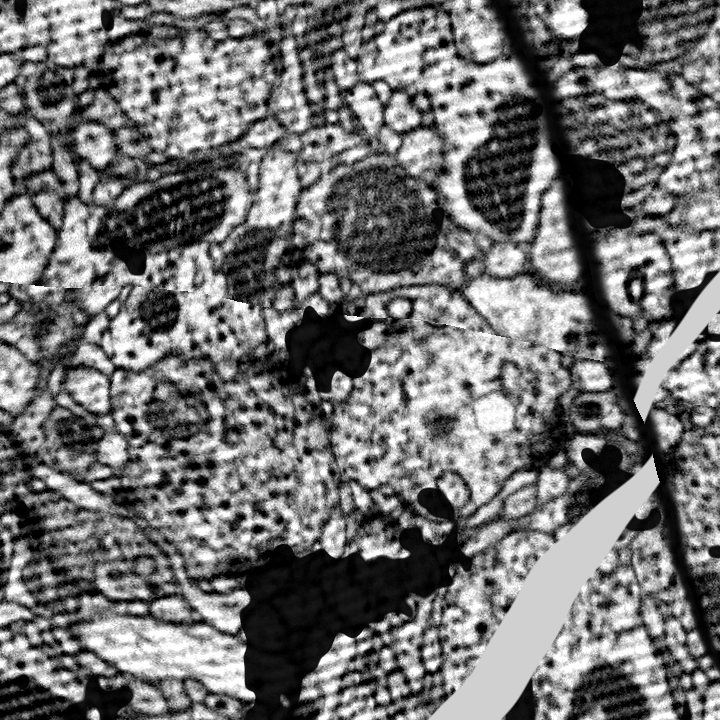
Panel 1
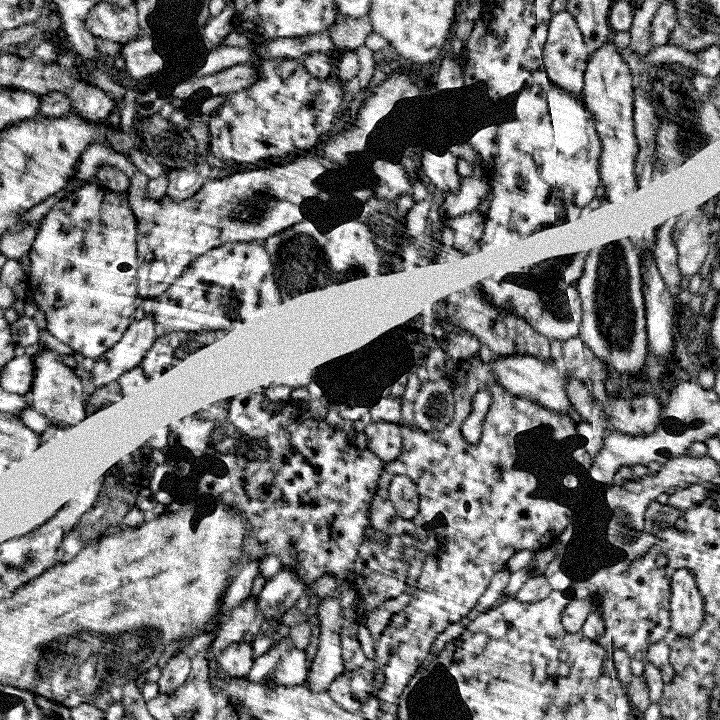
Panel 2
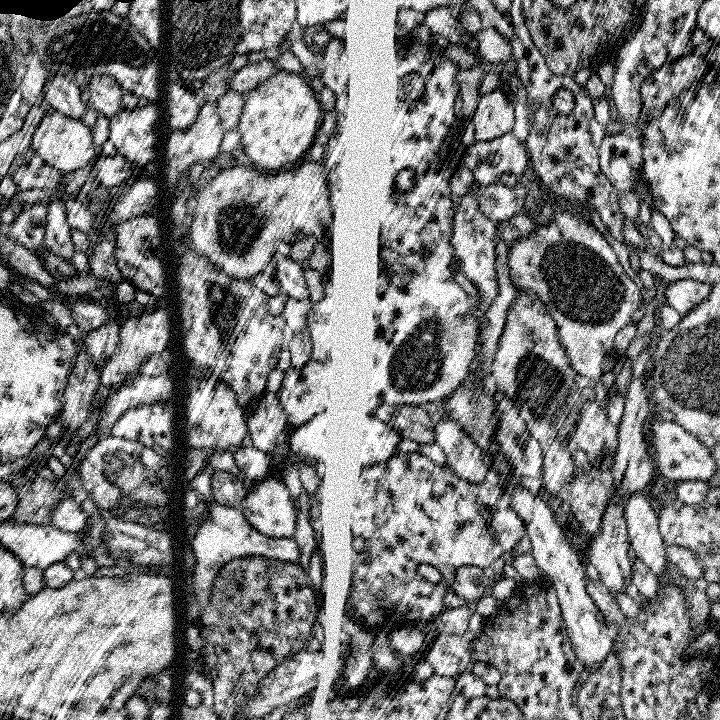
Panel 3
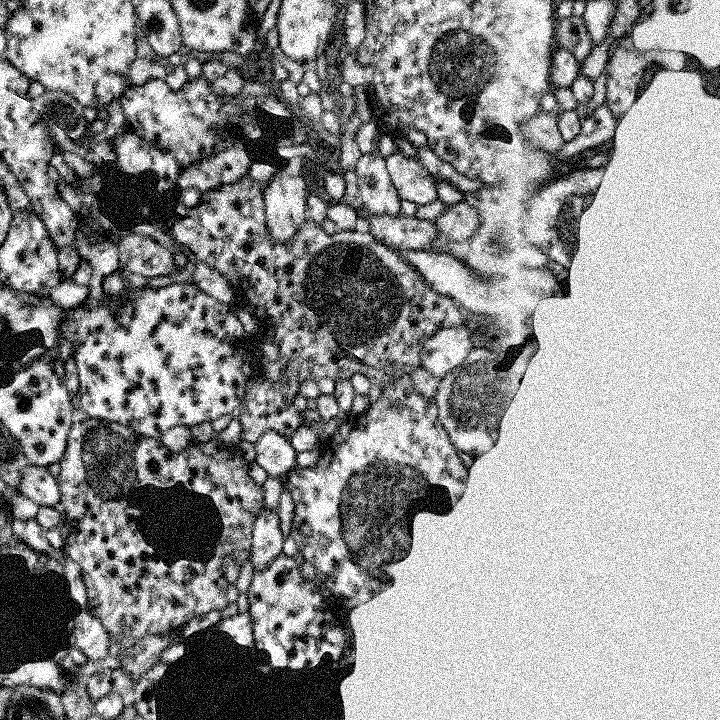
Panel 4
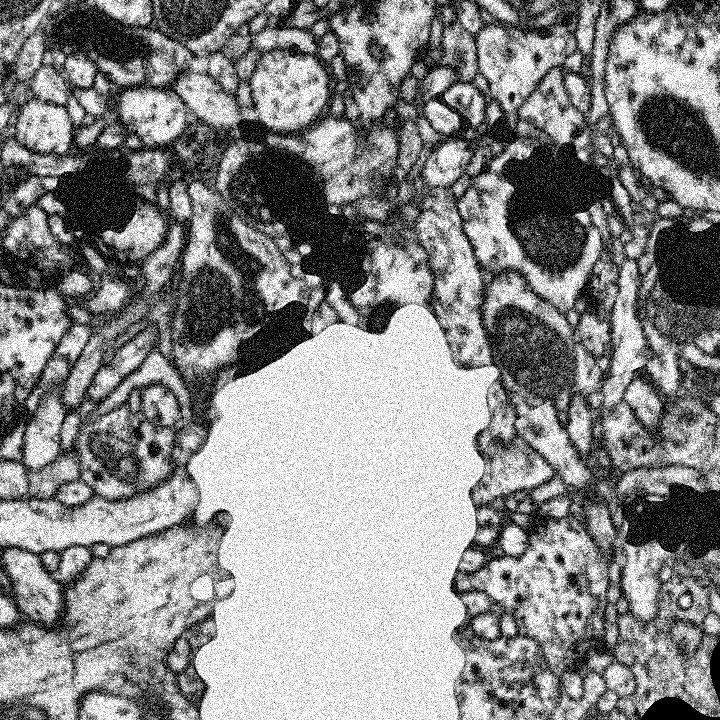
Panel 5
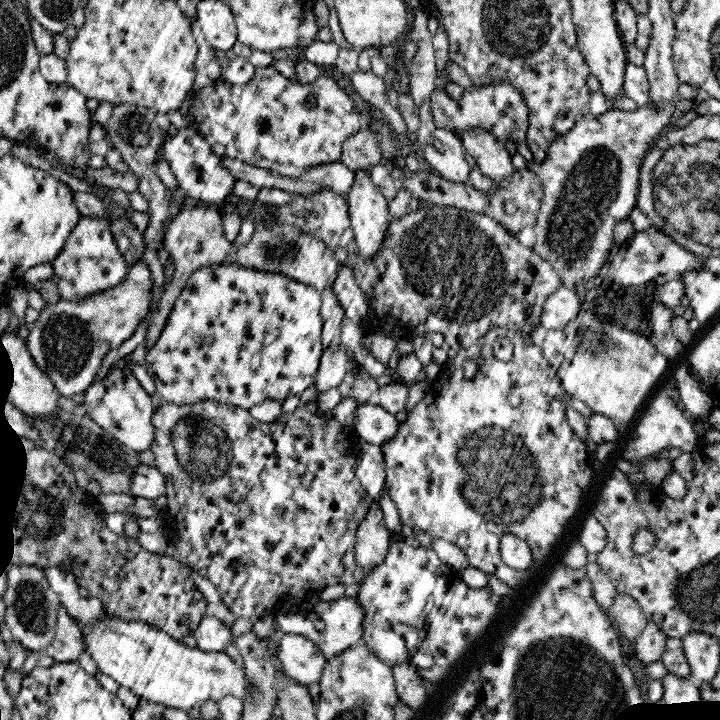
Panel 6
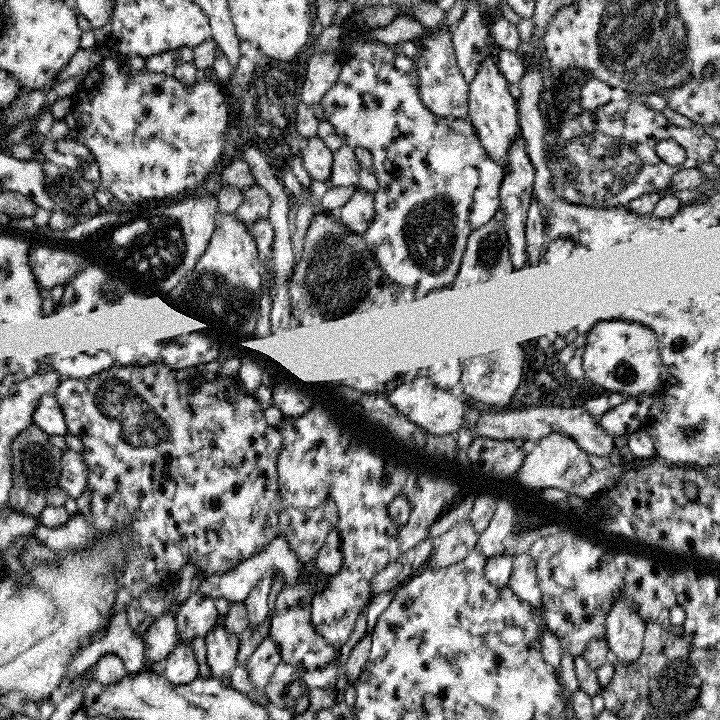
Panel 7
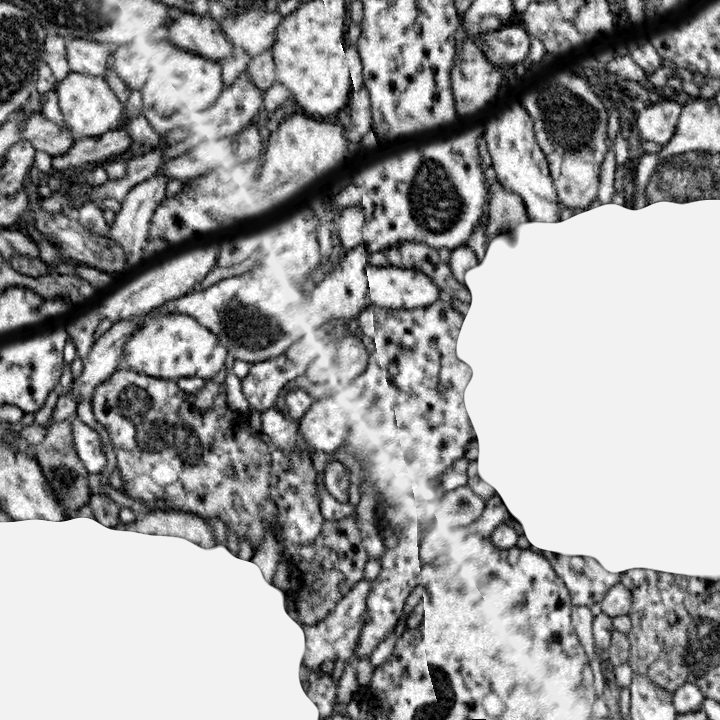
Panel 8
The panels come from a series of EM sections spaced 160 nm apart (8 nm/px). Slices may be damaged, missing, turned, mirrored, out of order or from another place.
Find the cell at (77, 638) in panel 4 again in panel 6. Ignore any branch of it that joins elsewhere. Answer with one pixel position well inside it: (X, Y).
(212, 635)

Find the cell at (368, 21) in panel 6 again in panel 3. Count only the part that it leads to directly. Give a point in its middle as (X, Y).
(278, 122)

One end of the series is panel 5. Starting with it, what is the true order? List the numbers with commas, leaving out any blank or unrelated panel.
5, 3, 8, 2, 7, 1, 6, 4

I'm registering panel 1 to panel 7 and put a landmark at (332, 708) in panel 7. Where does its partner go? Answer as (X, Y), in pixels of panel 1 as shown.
(410, 669)

